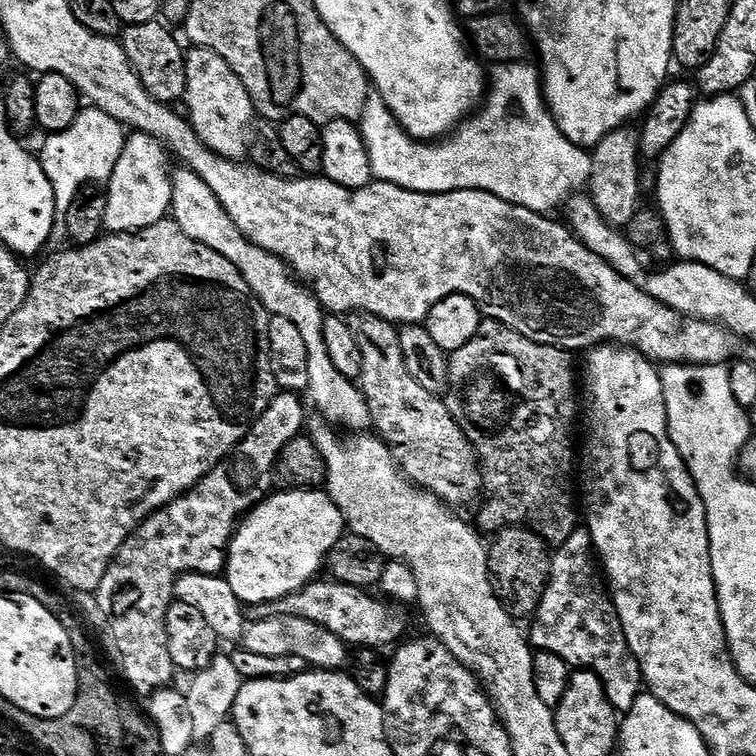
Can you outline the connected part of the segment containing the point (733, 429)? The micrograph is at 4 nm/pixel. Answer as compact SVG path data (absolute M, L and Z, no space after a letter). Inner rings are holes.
M669 364L660 370L667 410L667 429L675 449L687 462L688 468L735 468L745 445L751 443L753 421L747 409L738 404L730 378L730 368L724 364Z

